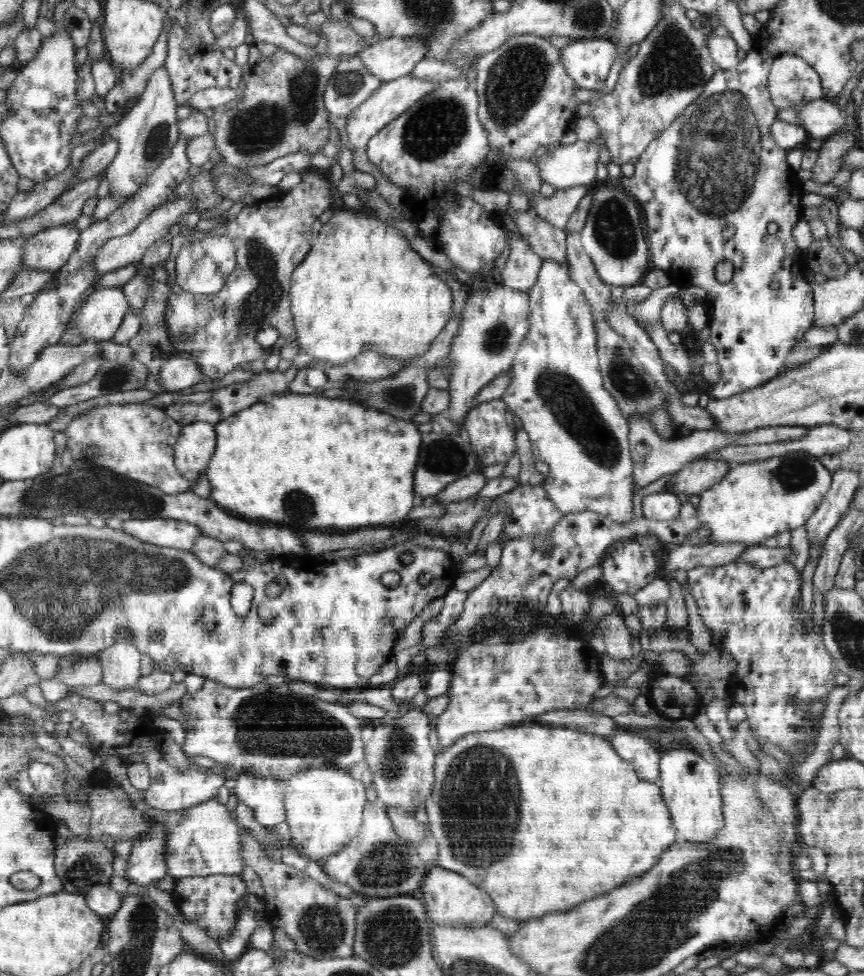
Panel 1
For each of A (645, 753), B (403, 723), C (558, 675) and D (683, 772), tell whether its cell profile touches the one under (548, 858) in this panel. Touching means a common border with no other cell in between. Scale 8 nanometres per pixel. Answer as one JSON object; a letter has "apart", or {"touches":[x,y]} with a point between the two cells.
{"A":{"touches":[629,763]},"B":{"touches":[433,781]},"C":{"touches":[484,730]},"D":{"touches":[667,807]}}

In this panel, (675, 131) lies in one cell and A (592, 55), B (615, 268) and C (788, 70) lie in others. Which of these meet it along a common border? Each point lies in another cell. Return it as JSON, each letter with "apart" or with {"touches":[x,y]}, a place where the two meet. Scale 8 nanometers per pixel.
{"A":"apart","B":{"touches":[642,216]},"C":{"touches":[767,86]}}

